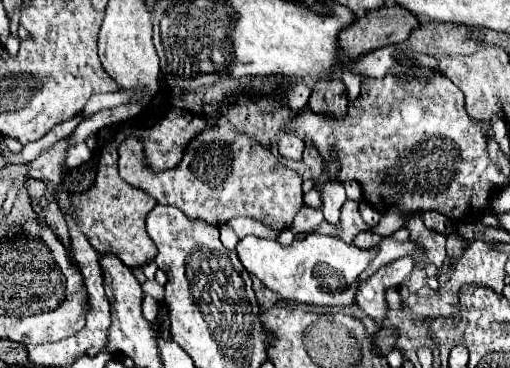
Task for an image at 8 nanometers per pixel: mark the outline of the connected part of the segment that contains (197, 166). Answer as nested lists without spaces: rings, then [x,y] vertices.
[[[219,121],[217,125],[207,127],[205,131],[201,131],[187,145],[181,163],[177,163],[177,167],[167,169],[167,171],[153,171],[151,167],[147,167],[145,165],[145,153],[143,153],[141,139],[129,135],[119,145],[119,175],[129,185],[149,193],[153,199],[157,199],[157,203],[161,203],[161,205],[175,205],[187,217],[209,221],[215,227],[227,223],[229,219],[233,219],[237,215],[247,215],[247,217],[255,217],[255,219],[267,223],[273,229],[283,231],[283,229],[291,227],[293,217],[297,215],[297,211],[303,205],[303,191],[301,191],[303,179],[301,179],[301,175],[297,171],[285,167],[283,163],[279,163],[279,159],[271,153],[269,147],[261,145],[259,141],[249,137],[247,133],[239,131],[229,121]]]

